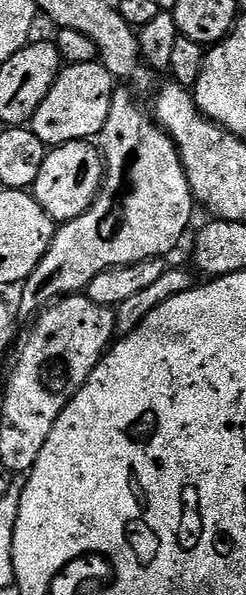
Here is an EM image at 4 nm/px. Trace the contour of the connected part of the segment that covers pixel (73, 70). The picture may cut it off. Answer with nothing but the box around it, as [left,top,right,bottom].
[30,60,114,147]

